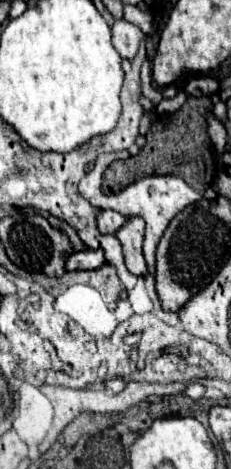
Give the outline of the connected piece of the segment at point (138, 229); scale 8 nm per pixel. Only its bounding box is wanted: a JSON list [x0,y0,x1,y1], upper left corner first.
[116,218,148,276]

